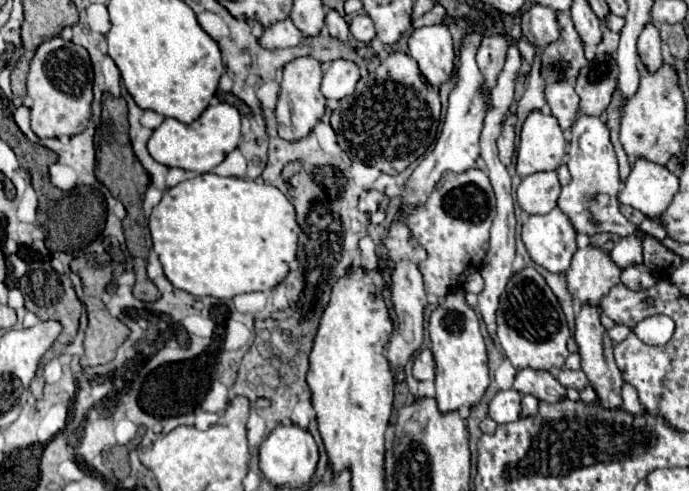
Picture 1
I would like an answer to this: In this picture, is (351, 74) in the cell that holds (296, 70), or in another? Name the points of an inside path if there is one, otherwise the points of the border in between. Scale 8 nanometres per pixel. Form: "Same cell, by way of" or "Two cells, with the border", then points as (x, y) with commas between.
Two cells, with the border (325, 66), (323, 71), (323, 80), (321, 83), (321, 91), (324, 95), (324, 98), (327, 98), (328, 100)

